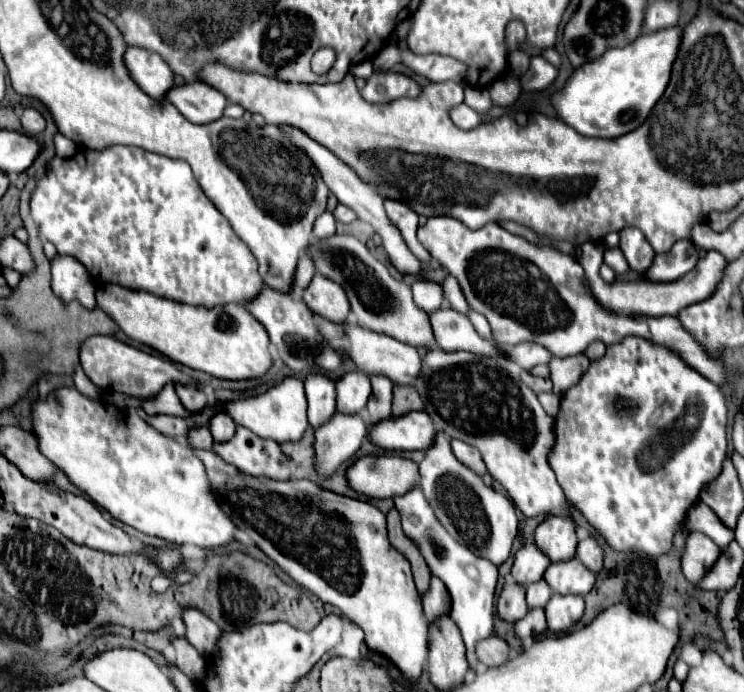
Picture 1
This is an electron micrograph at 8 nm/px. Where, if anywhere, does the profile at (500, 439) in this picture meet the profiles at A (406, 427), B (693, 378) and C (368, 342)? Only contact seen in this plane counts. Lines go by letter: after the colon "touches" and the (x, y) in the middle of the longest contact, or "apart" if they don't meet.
A: touches (430, 419)
B: touches (553, 470)
C: touches (420, 369)

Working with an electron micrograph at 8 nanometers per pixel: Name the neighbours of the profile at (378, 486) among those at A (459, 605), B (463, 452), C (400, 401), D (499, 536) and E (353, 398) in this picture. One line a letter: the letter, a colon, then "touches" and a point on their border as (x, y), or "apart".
A: touches (405, 492)
B: apart
C: apart
D: touches (419, 474)
E: apart

